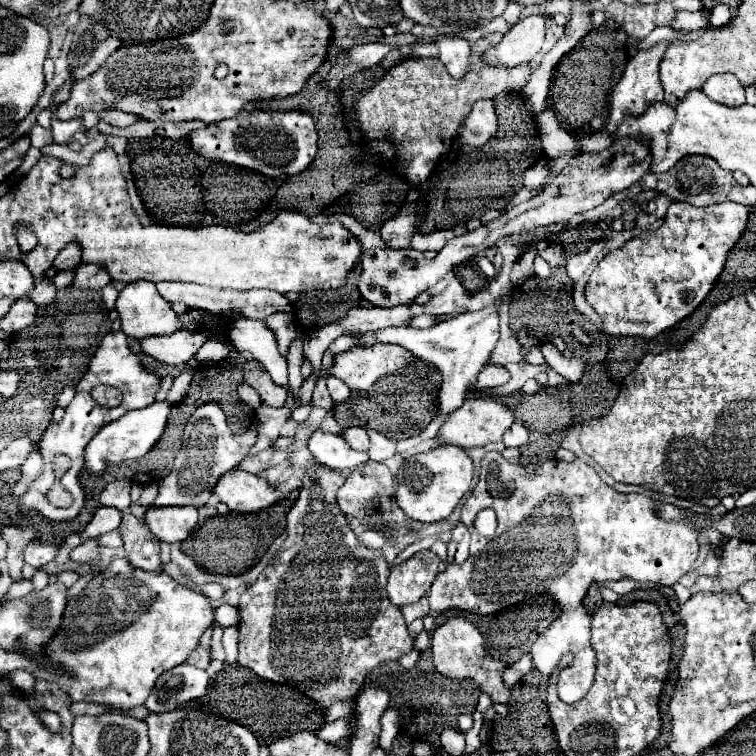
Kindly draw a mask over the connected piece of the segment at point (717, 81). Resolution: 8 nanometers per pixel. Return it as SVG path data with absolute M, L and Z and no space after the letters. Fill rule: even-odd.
M715 74L705 80L703 92L725 106L741 106L745 102L745 86L733 74Z

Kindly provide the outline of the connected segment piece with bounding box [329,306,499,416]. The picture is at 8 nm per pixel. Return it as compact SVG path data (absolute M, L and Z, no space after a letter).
M487 306L477 312L463 312L447 322L439 322L425 330L385 328L385 330L361 334L359 338L343 336L343 338L337 338L329 348L335 354L339 354L339 352L351 350L351 348L369 348L371 344L377 344L377 342L391 342L391 344L399 344L405 350L413 352L417 358L431 362L443 374L443 384L439 390L439 416L445 416L445 414L453 412L455 408L459 408L463 404L467 392L473 390L481 368L487 364L489 354L497 344L497 338L499 338L499 308Z

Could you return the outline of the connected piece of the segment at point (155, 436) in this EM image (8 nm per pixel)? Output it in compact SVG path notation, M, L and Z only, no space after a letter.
M155 400L153 404L149 404L149 408L131 410L127 414L123 414L119 420L101 428L101 432L97 432L97 436L85 448L85 466L91 468L91 472L95 476L103 476L109 464L121 464L125 460L143 458L165 432L169 408L171 408L171 402Z

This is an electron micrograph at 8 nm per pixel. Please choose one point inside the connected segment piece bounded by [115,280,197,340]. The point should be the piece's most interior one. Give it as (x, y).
(143, 311)

